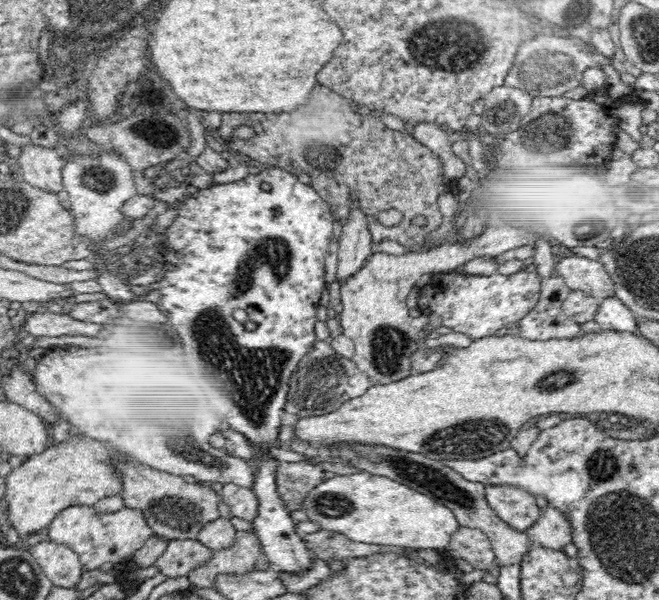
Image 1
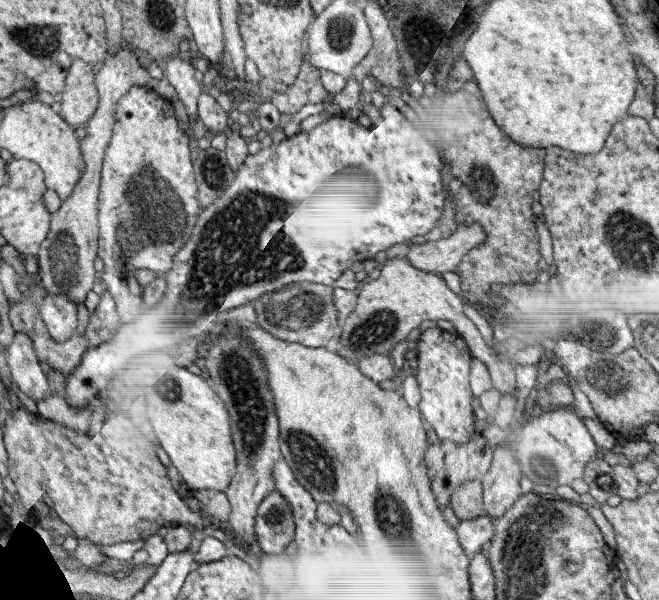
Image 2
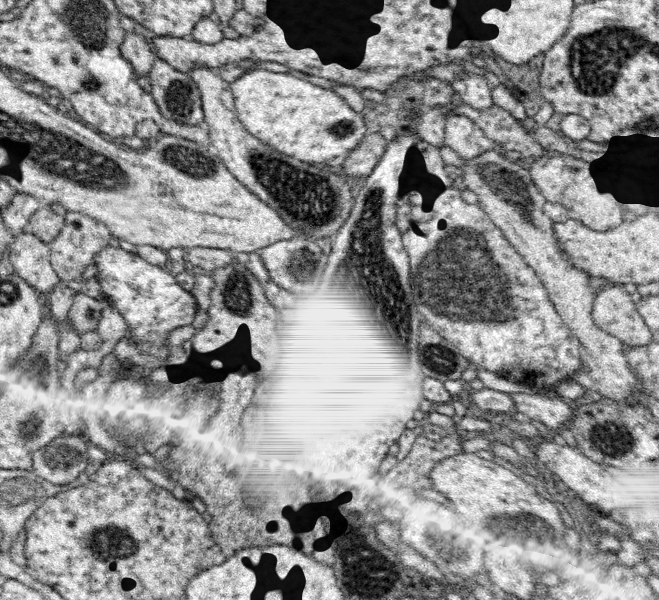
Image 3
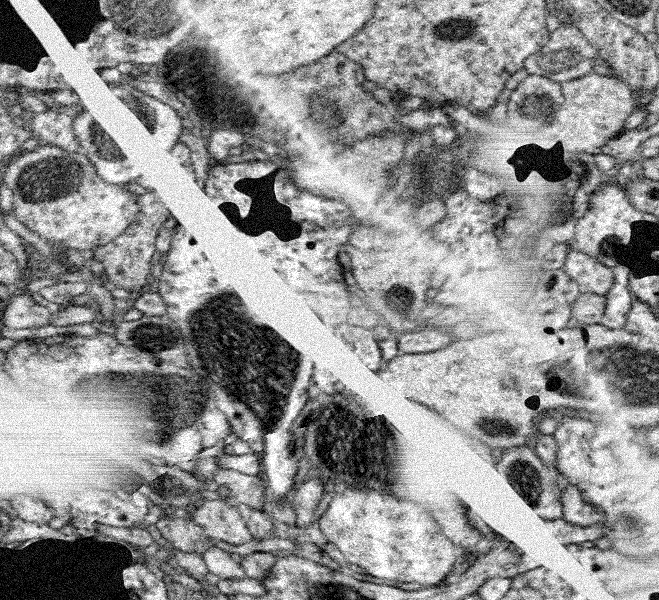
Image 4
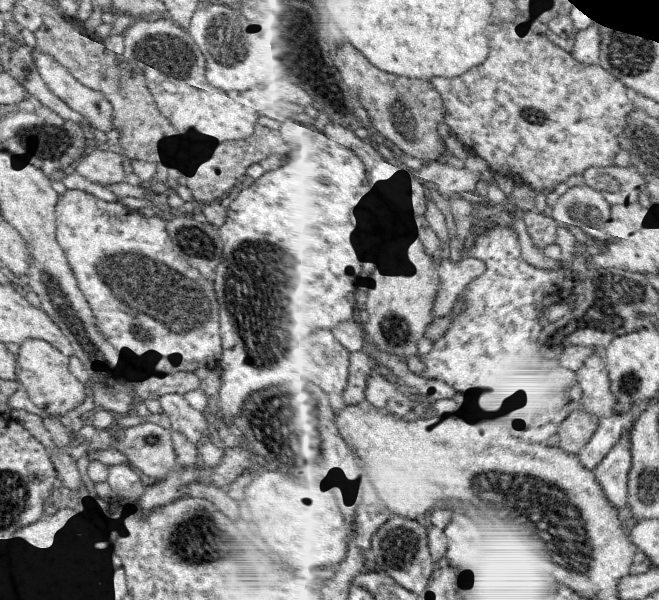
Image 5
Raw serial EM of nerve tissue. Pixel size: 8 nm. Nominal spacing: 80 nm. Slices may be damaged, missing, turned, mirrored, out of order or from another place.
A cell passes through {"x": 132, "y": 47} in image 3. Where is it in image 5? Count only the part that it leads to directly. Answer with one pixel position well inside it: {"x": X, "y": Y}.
{"x": 442, "y": 592}

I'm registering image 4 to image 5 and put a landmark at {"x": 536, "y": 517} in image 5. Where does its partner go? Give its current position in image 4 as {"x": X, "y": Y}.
{"x": 616, "y": 377}

